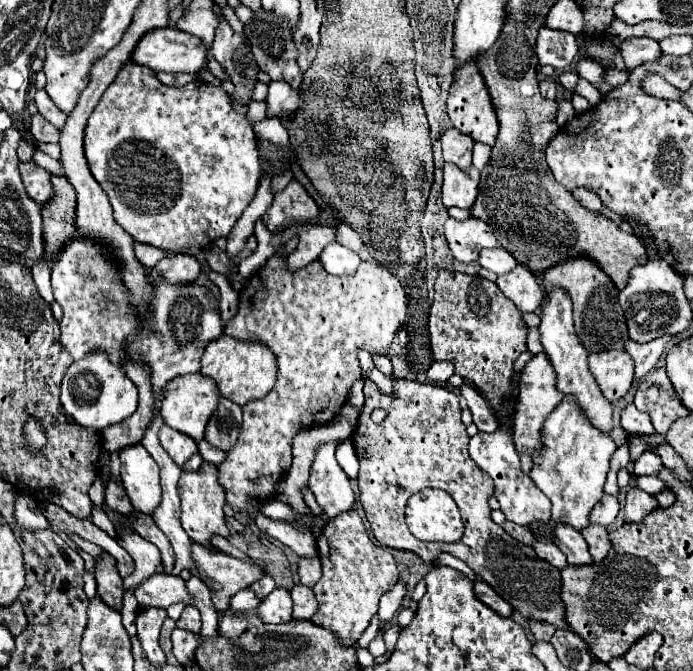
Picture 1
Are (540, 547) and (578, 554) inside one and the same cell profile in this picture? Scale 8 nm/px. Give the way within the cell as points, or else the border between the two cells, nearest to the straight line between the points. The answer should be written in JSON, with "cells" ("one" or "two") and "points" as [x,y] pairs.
{"cells":"two","points":[[554,542],[559,547],[559,550],[561,550],[561,552],[563,552],[563,554],[567,557],[568,565]]}

